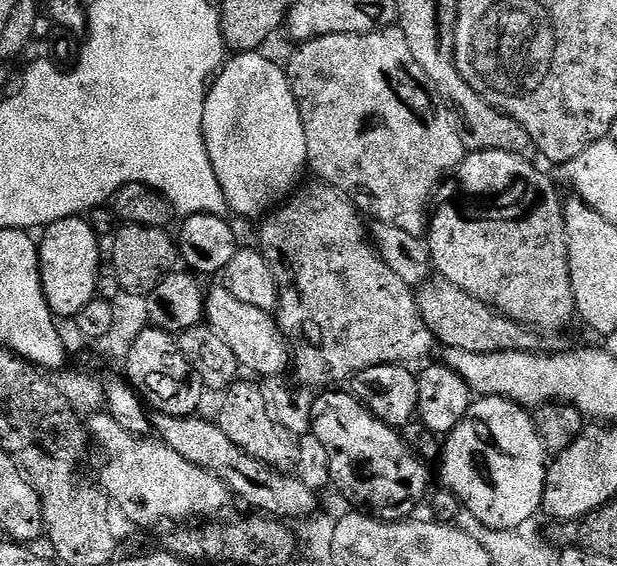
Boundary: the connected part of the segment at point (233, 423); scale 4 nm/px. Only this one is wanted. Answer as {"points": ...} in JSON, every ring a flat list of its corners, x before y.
{"points":[[236,381,222,392,223,404,217,418,221,433,225,433,225,437,229,437,229,441,236,443,242,451,249,453,249,457,269,465,274,471,294,472,299,452,299,439,293,433,289,433,289,429,276,424,263,396,262,386,258,382,243,382]]}

